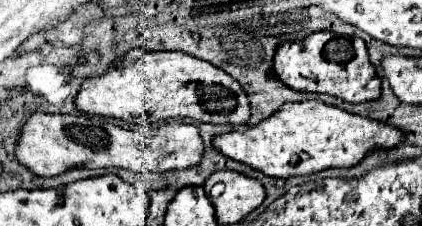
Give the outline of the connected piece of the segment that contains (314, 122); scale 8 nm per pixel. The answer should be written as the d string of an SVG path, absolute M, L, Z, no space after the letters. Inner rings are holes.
M321 100L285 102L271 118L245 132L227 132L213 136L213 148L223 156L249 164L267 176L291 178L321 172L325 168L345 168L357 164L373 148L393 148L401 132L383 122L363 118Z

